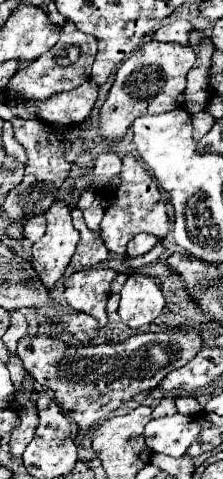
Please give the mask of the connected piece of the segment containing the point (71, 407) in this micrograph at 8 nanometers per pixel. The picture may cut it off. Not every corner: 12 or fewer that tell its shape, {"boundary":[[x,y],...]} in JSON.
{"boundary":[[192,325],[16,353],[82,433],[186,365]]}

